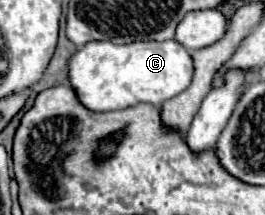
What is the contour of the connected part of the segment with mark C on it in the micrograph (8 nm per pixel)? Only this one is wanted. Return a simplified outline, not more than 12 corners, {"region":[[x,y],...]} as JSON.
{"region":[[178,41],[86,43],[70,83],[92,111],[162,105],[194,75]]}

